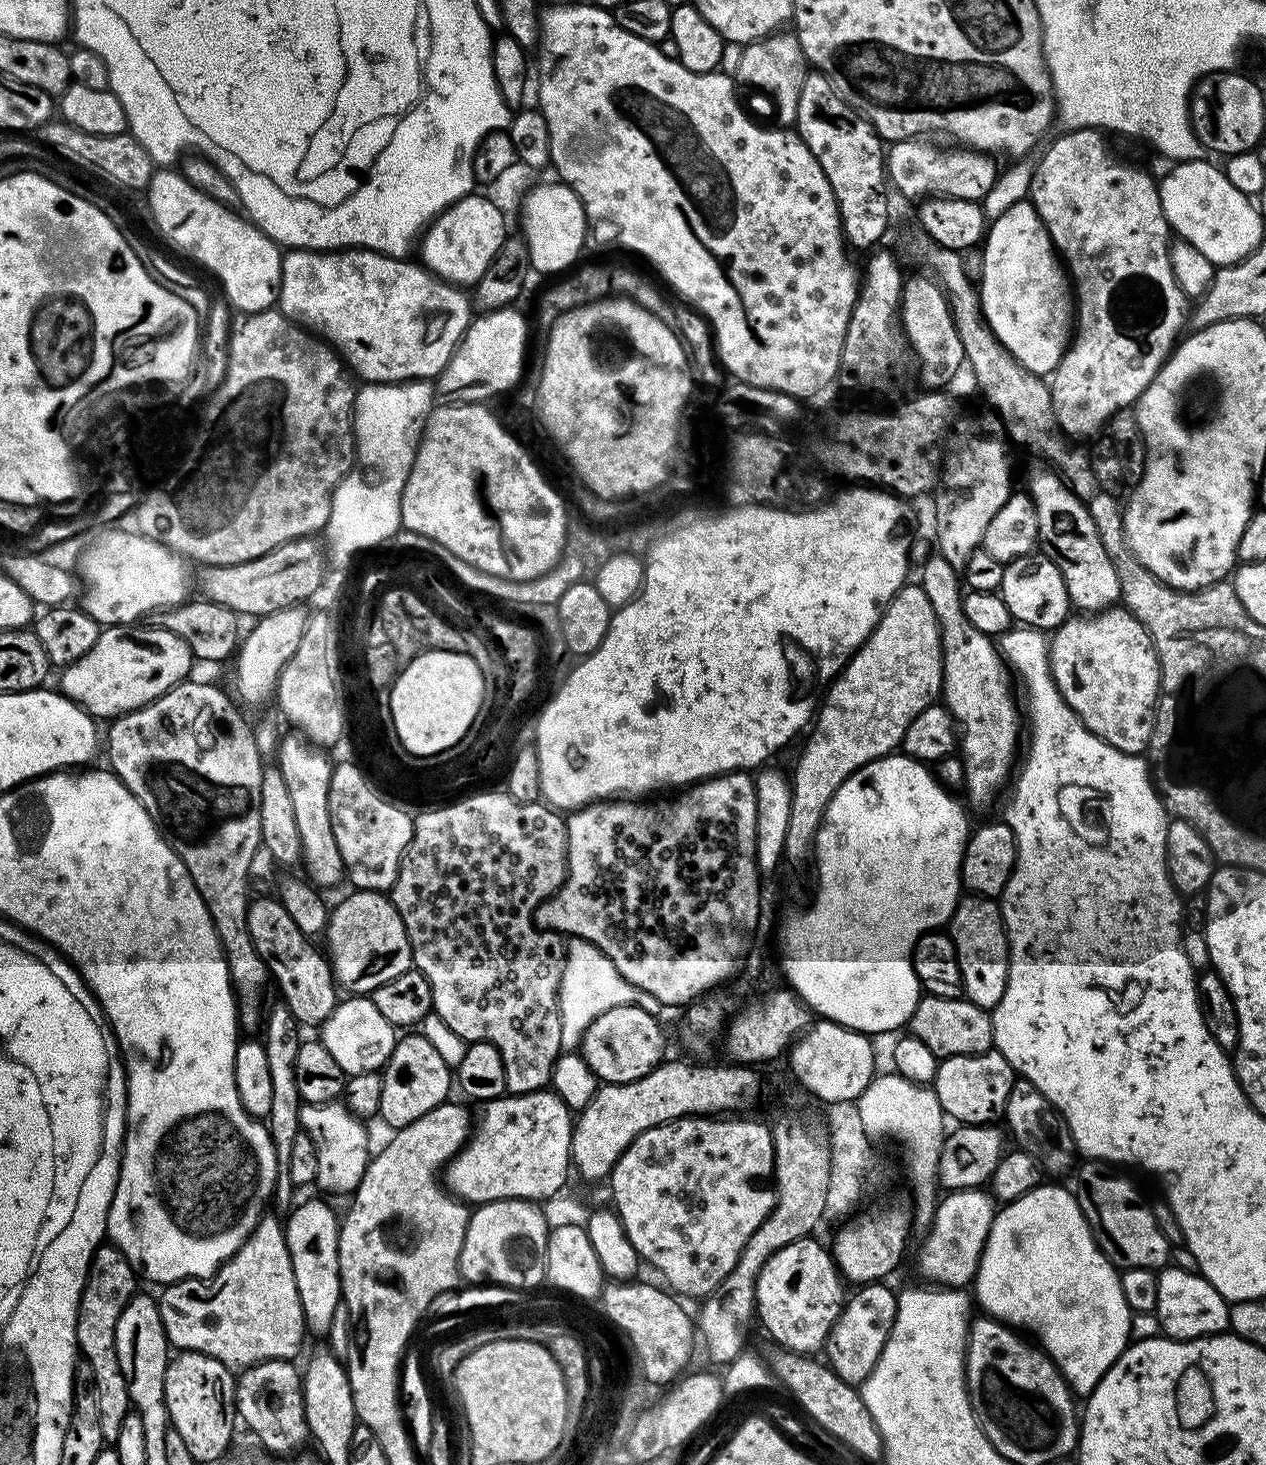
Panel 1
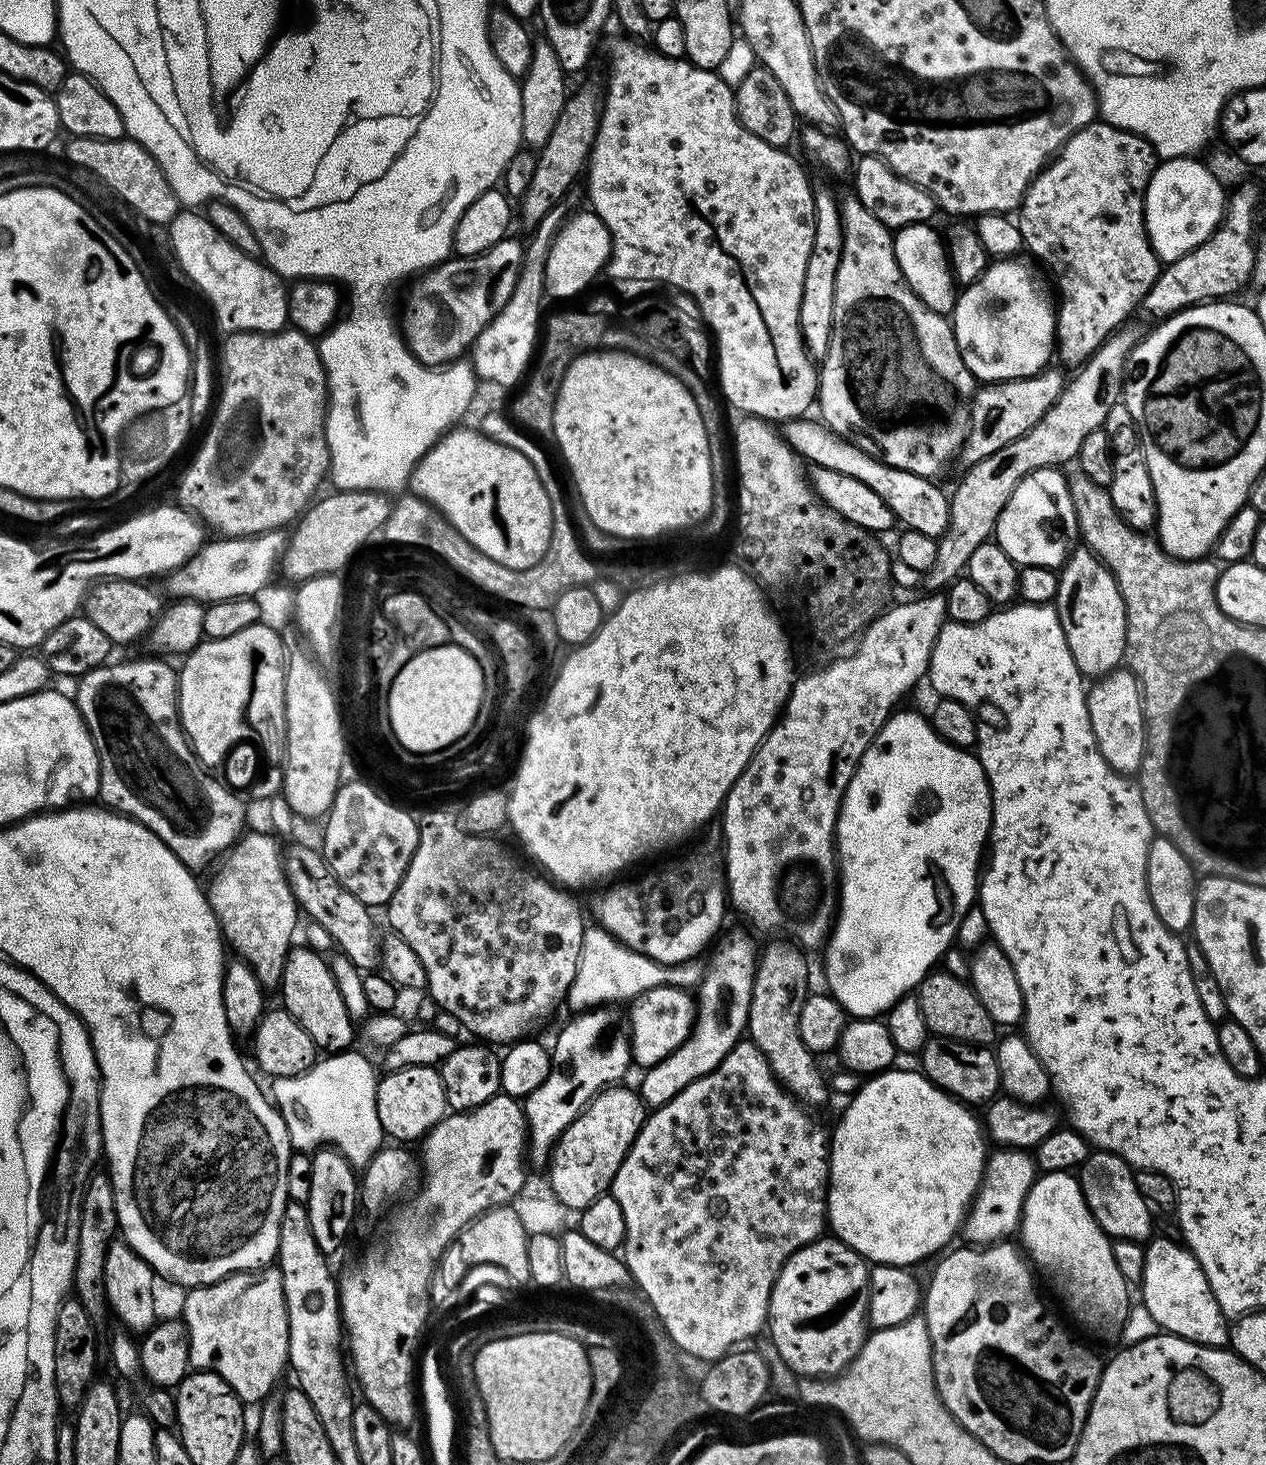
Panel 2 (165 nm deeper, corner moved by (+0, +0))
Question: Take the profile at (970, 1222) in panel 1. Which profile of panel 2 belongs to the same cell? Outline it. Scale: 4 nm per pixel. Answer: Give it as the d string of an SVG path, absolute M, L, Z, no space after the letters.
M1000 1146L986 1160L984 1178L965 1215L962 1236L972 1246L999 1244L1017 1235L1024 1203L1033 1182L1038 1178L1038 1167L1031 1151Z

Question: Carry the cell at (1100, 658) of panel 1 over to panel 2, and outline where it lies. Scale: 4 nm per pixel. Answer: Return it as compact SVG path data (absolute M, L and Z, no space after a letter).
M1131 670L1109 672L1099 677L1087 689L1090 726L1102 758L1121 774L1139 773L1144 757L1146 733L1144 730L1144 697L1136 676Z

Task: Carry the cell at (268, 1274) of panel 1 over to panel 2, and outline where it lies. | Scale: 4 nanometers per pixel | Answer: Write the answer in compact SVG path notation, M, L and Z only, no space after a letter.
M265 1266L253 1268L250 1272L234 1272L231 1276L223 1276L212 1284L202 1284L191 1289L192 1292L184 1300L184 1313L182 1319L184 1327L188 1329L188 1363L193 1369L205 1372L217 1372L230 1386L232 1393L237 1396L245 1405L259 1405L269 1393L273 1391L274 1380L279 1376L280 1371L285 1370L288 1361L288 1322L286 1295L283 1294L283 1276L276 1266Z

